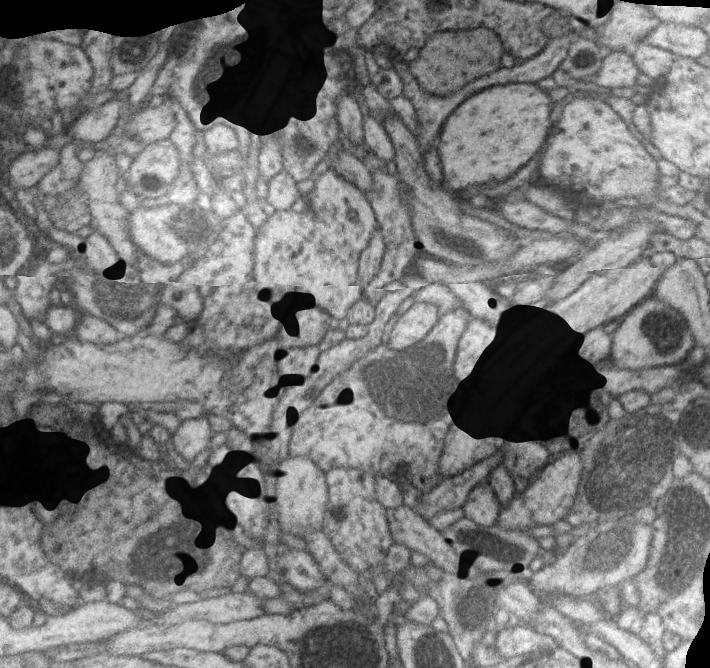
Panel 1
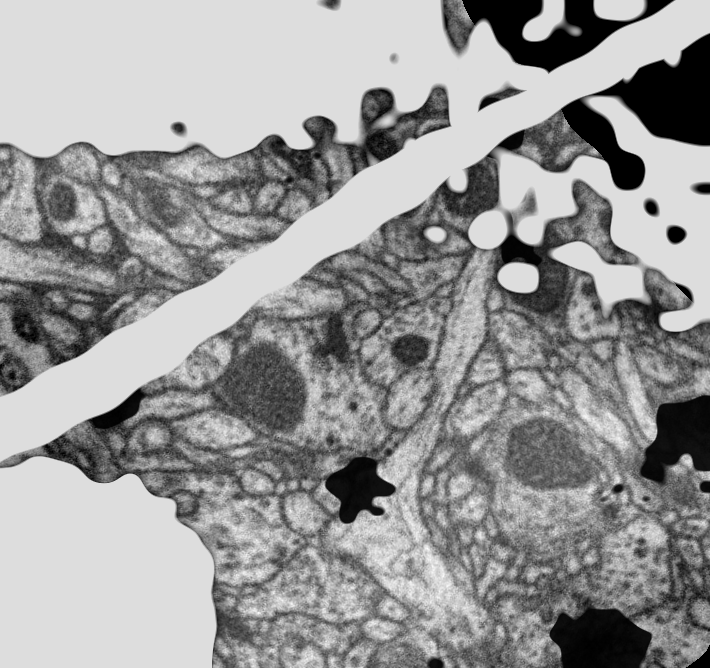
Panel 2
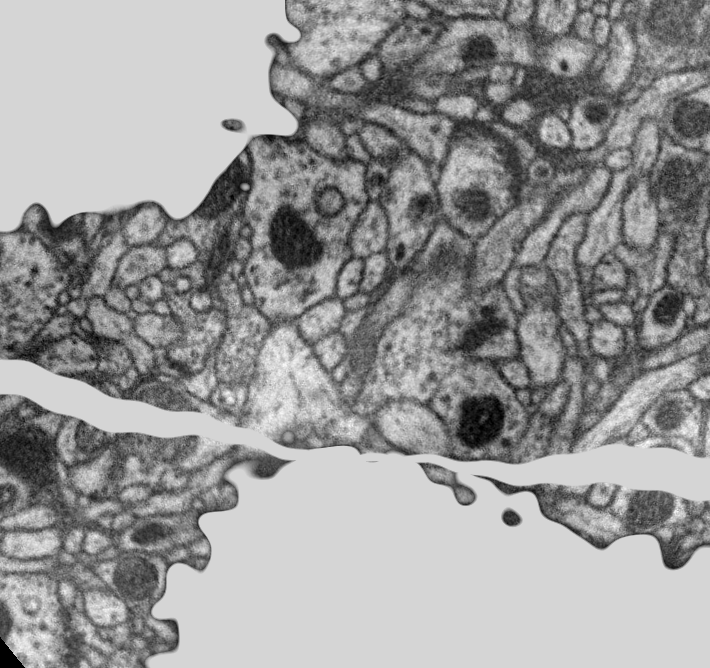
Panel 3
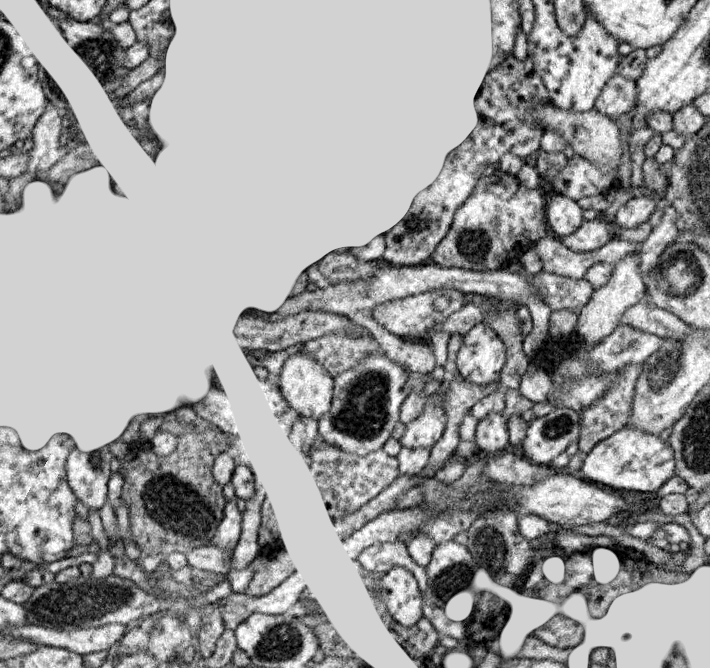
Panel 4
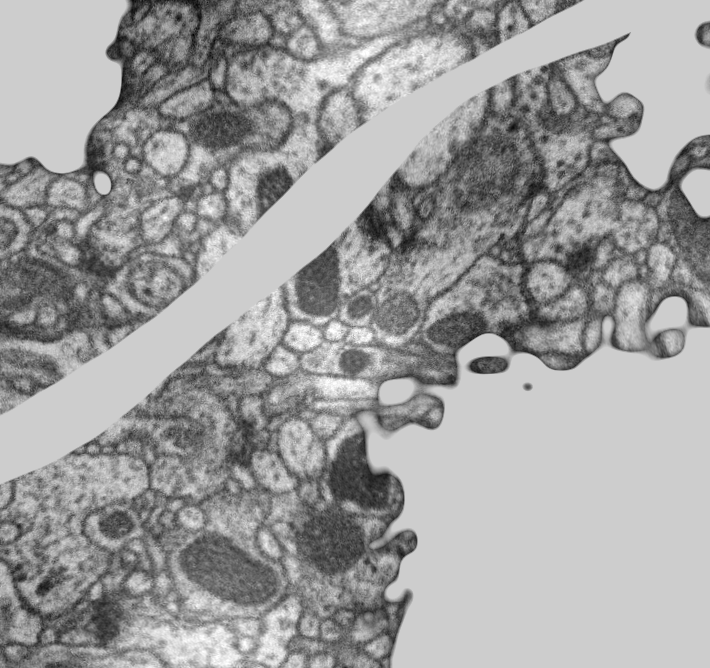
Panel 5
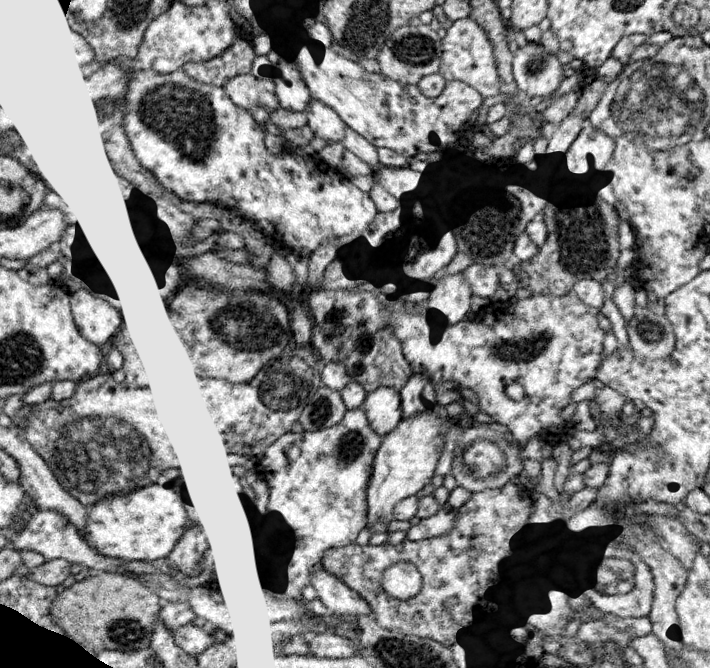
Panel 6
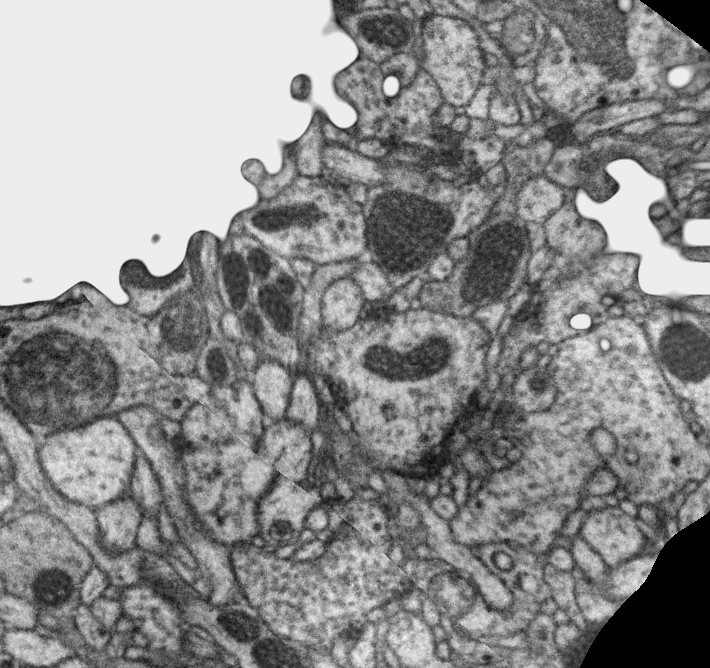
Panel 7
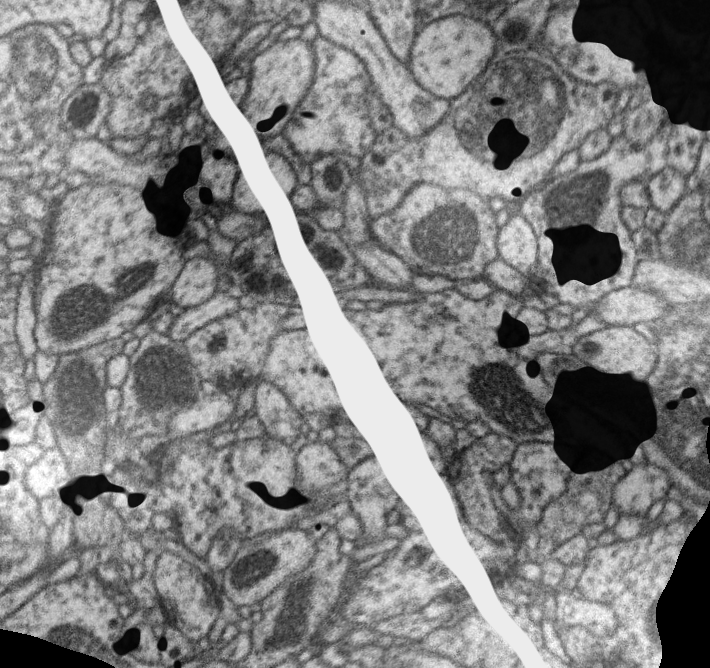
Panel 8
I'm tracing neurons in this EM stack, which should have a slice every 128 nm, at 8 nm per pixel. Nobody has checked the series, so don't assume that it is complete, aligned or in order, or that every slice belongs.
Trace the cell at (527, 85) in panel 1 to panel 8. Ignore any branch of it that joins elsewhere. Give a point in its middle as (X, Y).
(447, 54)

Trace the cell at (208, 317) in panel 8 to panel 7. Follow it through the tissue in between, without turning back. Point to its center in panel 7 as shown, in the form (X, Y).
(374, 283)

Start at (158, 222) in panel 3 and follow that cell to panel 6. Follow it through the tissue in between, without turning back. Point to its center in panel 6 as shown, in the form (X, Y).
(339, 599)

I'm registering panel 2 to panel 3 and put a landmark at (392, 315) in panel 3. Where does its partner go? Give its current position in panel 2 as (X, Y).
(301, 437)

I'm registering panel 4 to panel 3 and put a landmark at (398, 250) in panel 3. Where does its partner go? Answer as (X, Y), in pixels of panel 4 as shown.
(394, 245)

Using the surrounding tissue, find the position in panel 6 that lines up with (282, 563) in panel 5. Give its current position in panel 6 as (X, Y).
(534, 222)

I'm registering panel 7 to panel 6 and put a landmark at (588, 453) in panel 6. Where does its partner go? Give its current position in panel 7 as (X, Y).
(444, 483)

